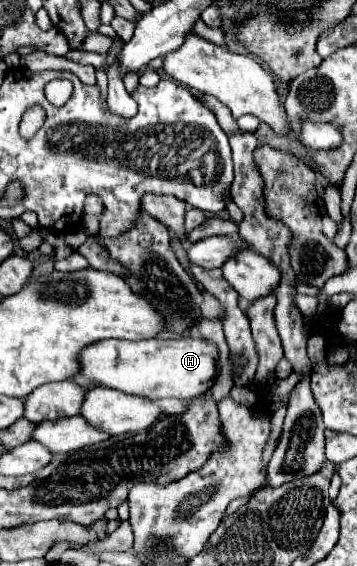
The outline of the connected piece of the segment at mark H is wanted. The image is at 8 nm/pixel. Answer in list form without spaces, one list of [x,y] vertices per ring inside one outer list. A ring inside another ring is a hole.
[[[204,338],[176,340],[100,340],[82,350],[82,376],[128,394],[150,400],[180,398],[192,400],[212,390],[218,380],[218,348]]]

